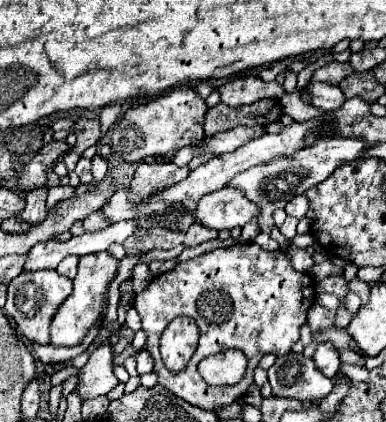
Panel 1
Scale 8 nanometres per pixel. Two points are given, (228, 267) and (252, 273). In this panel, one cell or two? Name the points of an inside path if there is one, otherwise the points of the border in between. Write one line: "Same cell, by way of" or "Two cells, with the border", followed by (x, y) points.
Same cell, by way of (240, 280)

